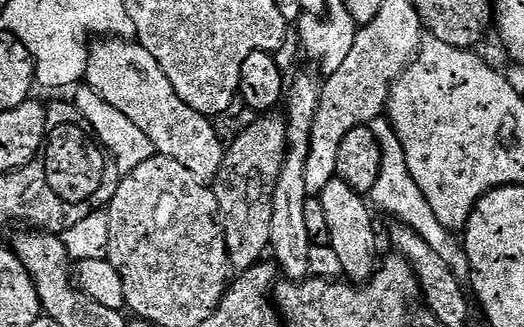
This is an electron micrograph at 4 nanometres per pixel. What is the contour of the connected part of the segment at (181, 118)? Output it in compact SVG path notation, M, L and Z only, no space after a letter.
M100 37L89 46L88 64L84 74L87 86L92 87L109 105L114 105L118 113L130 117L154 145L156 154L165 155L178 165L186 165L194 177L202 181L215 180L222 169L226 150L225 140L220 140L218 132L212 128L213 120L198 113L174 93L170 77L162 73L154 53L141 43L131 39Z

